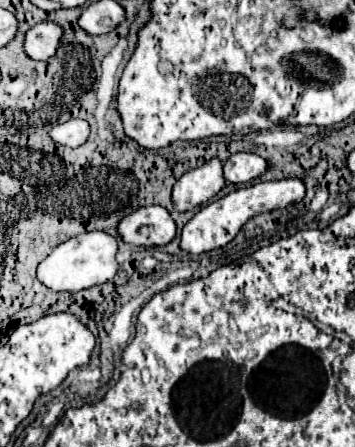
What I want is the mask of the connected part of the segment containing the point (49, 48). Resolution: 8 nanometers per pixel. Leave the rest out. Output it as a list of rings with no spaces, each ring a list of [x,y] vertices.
[[[40,22],[32,26],[24,36],[24,52],[32,60],[48,60],[58,48],[62,28],[54,22]]]

